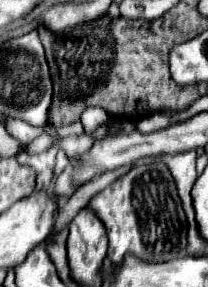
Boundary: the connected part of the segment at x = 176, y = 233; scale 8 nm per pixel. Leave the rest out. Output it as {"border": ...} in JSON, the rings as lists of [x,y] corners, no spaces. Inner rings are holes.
{"border":[[[155,160],[133,166],[103,192],[95,194],[85,208],[103,218],[108,236],[107,257],[115,266],[121,266],[125,254],[133,254],[145,262],[167,262],[179,256],[187,246],[187,218],[183,208],[179,216],[179,202],[181,198],[169,168],[161,160]],[[141,216],[147,216],[147,228]]]}

